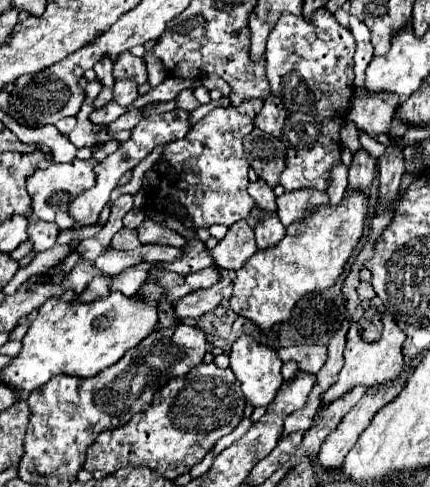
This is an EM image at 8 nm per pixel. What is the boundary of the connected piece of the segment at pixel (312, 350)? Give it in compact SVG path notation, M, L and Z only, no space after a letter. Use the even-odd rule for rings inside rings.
M310 345L286 347L286 349L278 349L278 353L280 353L282 361L294 359L298 363L300 371L312 373L312 375L316 375L320 371L320 367L324 365L324 359L326 359L324 347L310 347Z

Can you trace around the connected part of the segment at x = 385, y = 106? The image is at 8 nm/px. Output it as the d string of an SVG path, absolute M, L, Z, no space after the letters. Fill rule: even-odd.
M354 93L348 107L348 119L354 121L356 127L366 131L368 135L388 133L398 103L400 99L388 93Z

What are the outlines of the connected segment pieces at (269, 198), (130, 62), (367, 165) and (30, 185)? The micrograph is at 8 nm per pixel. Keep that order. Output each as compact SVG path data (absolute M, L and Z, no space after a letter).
M256 181L248 185L248 195L252 195L252 199L256 201L256 205L268 213L276 211L276 197L272 193L272 187L268 187L268 183L264 181Z
M124 51L124 55L120 55L120 59L114 63L114 79L132 79L138 85L146 83L148 75L144 59L134 57L130 51Z
M360 147L360 149L352 155L348 191L354 191L354 189L366 191L368 185L370 185L370 181L374 179L374 169L376 169L376 159L374 159L364 147Z
M74 159L72 163L56 163L44 171L34 171L26 179L26 189L32 199L32 217L40 221L54 221L58 211L68 211L70 203L86 189L92 189L96 185L96 175L94 175L94 161L82 161Z

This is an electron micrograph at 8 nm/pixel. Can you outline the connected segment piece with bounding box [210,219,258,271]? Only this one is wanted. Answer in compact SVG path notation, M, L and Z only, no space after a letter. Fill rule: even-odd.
M242 219L228 229L226 237L222 241L218 241L218 245L210 253L218 267L238 271L246 263L246 259L256 253L256 249L258 247L256 247L252 229Z

